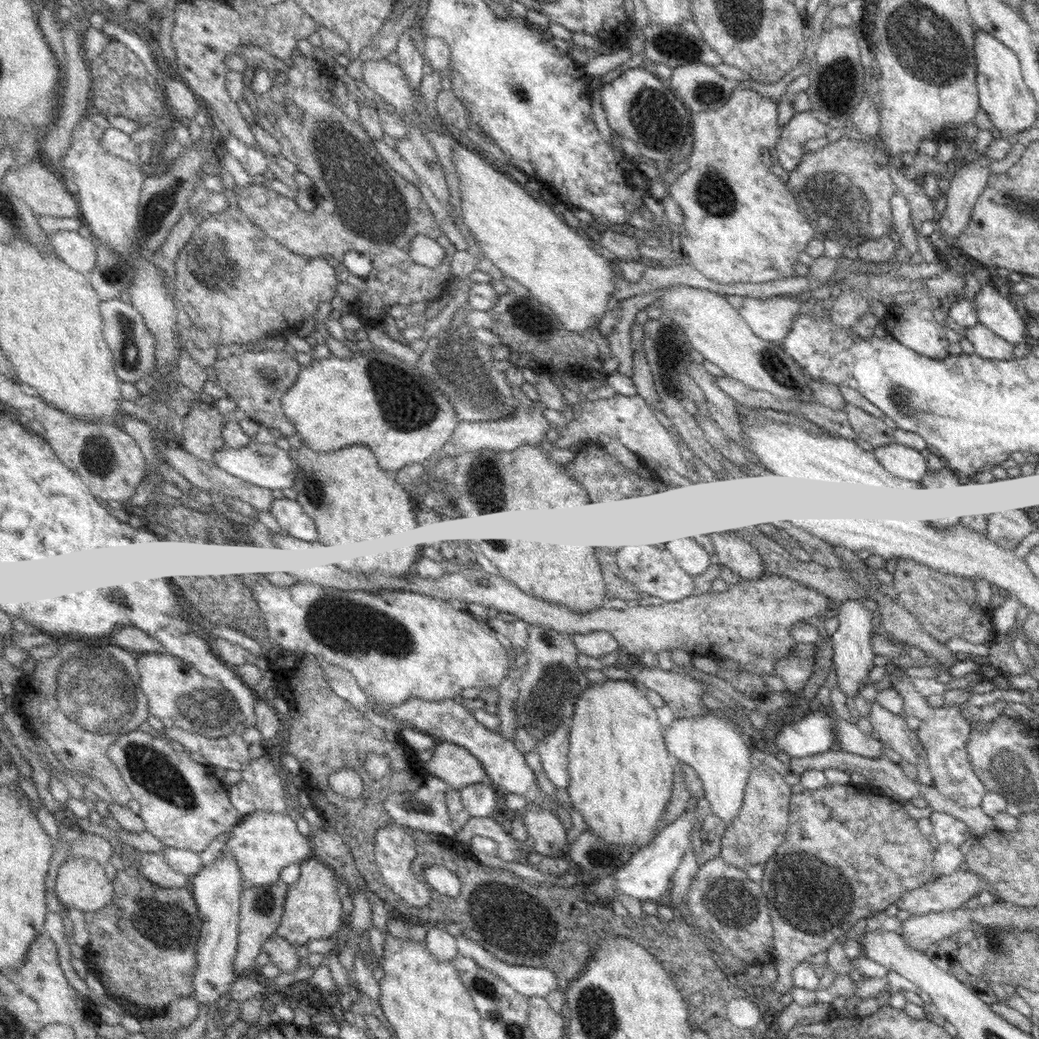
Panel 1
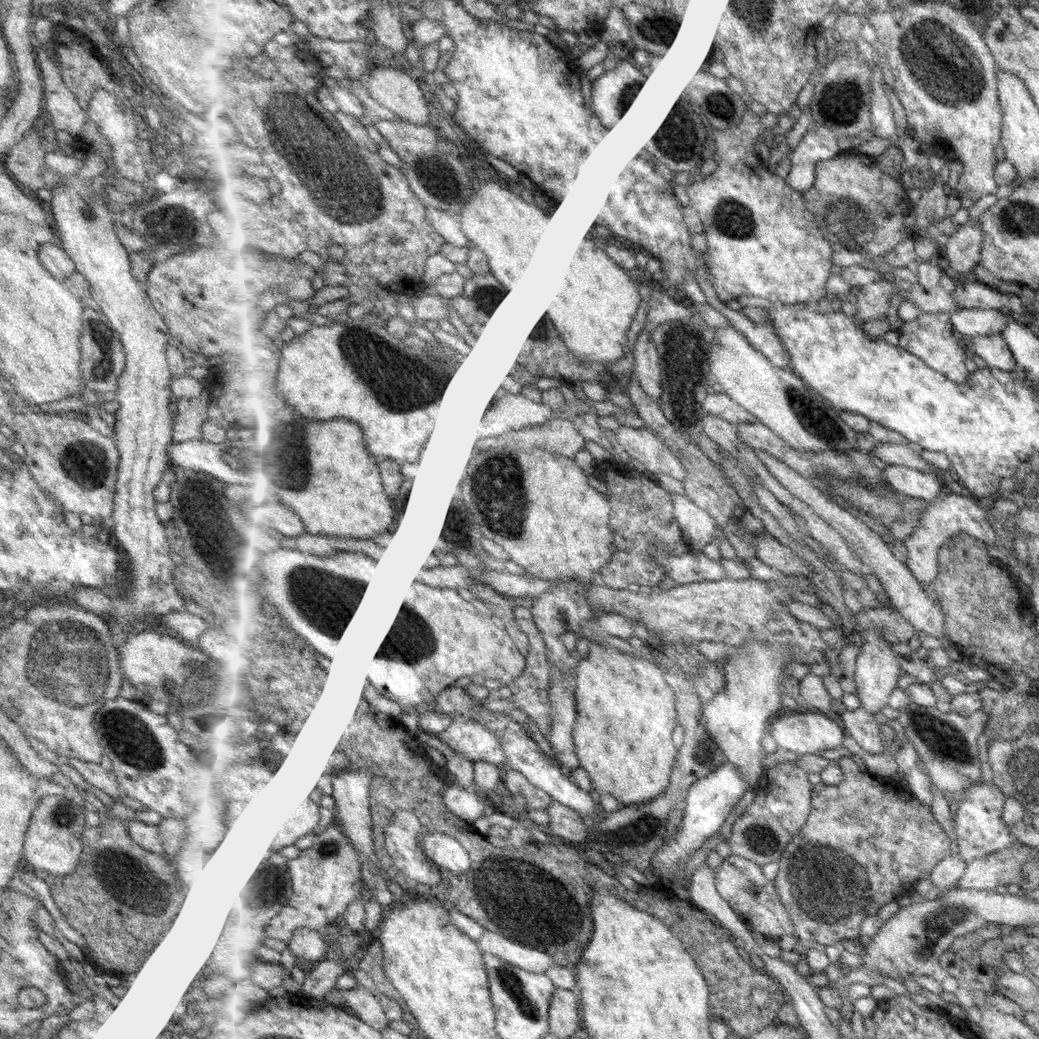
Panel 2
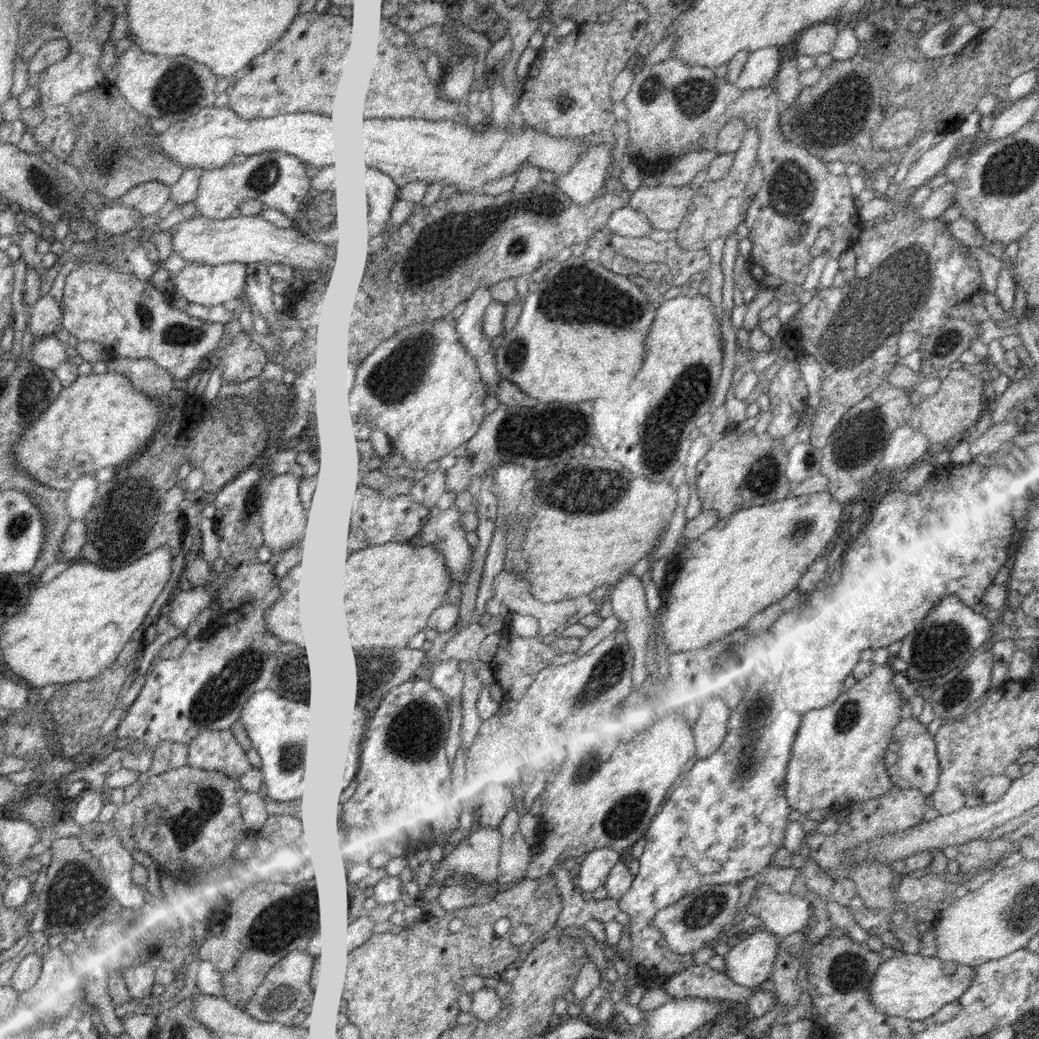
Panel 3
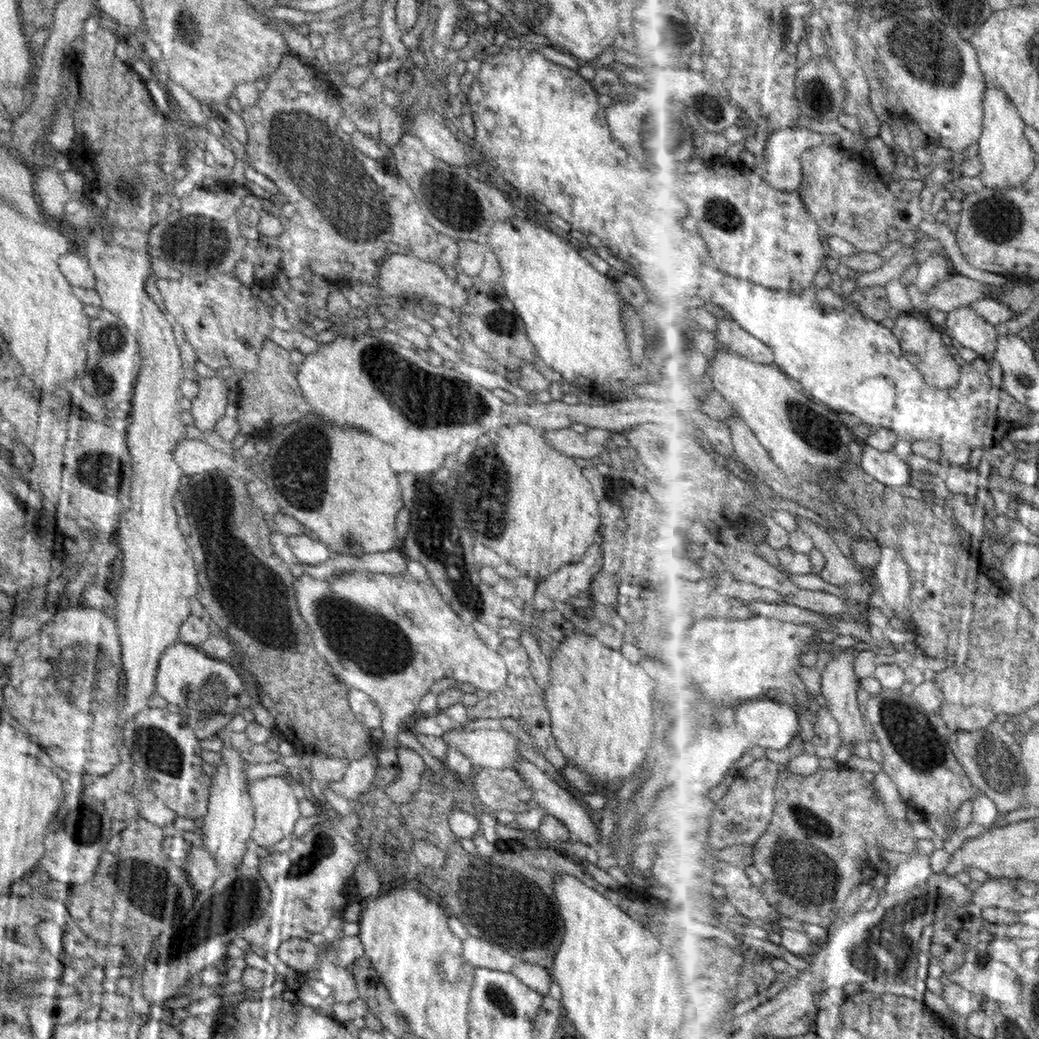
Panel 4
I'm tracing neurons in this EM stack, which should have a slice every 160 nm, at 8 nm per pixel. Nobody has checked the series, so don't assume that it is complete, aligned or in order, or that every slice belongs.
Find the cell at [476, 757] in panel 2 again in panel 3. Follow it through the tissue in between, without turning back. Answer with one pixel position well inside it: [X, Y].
[283, 521]

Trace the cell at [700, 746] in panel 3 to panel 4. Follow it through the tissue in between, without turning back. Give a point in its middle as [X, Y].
[729, 333]

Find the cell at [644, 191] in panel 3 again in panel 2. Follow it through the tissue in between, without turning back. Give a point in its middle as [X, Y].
[191, 415]

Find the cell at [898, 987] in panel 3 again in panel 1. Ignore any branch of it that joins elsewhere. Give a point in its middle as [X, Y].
[1003, 98]

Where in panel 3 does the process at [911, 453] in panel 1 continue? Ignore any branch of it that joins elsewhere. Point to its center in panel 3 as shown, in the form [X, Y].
[594, 869]

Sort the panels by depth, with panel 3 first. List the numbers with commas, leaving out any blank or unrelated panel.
3, 4, 2, 1

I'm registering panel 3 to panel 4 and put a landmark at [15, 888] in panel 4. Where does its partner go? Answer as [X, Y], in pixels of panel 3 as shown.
[101, 31]

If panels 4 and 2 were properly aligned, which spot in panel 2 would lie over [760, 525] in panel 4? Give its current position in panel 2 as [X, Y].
[779, 537]

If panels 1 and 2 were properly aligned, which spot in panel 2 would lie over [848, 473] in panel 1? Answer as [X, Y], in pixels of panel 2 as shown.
[869, 494]

